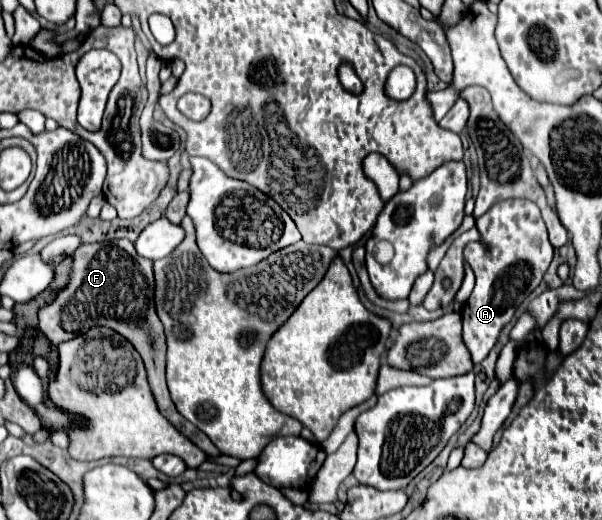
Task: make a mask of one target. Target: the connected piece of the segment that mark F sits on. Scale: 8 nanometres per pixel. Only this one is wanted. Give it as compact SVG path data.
M126 238L122 240L106 240L82 244L74 254L74 266L70 282L62 292L58 292L56 300L44 306L38 312L38 328L52 344L68 342L94 326L106 326L118 334L122 334L140 354L146 364L148 380L152 386L152 394L160 406L160 412L184 434L188 436L200 450L208 456L218 458L222 452L212 444L208 436L204 436L192 422L188 422L174 406L168 386L166 386L166 334L162 322L156 314L154 302L154 270L152 260L140 258L134 244Z

